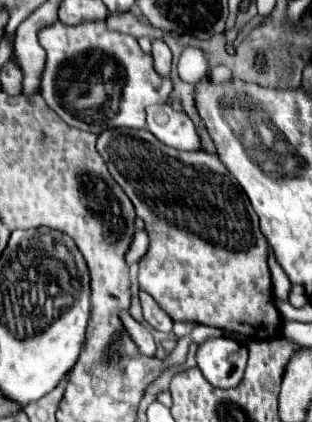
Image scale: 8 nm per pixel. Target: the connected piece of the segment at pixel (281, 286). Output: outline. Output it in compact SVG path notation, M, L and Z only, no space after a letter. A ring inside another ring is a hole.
M269 248L269 268L271 268L271 276L273 276L273 294L275 294L275 298L287 302L287 296L291 292L291 280L285 274L285 270L279 266L279 262L275 260L273 248Z

